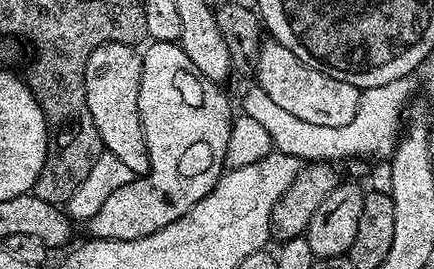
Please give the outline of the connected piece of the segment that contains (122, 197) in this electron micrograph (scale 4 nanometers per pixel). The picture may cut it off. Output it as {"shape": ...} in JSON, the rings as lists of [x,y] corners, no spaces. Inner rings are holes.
{"shape":[[[178,43],[149,44],[147,51],[141,52],[142,72],[140,73],[140,125],[144,129],[144,141],[150,154],[150,171],[141,177],[135,177],[128,185],[116,189],[100,213],[88,221],[89,234],[96,239],[119,239],[132,241],[134,238],[146,237],[164,225],[184,217],[202,198],[212,193],[218,179],[227,170],[228,133],[232,133],[234,115],[230,111],[230,99],[221,90],[219,84],[213,83],[184,53]]]}

